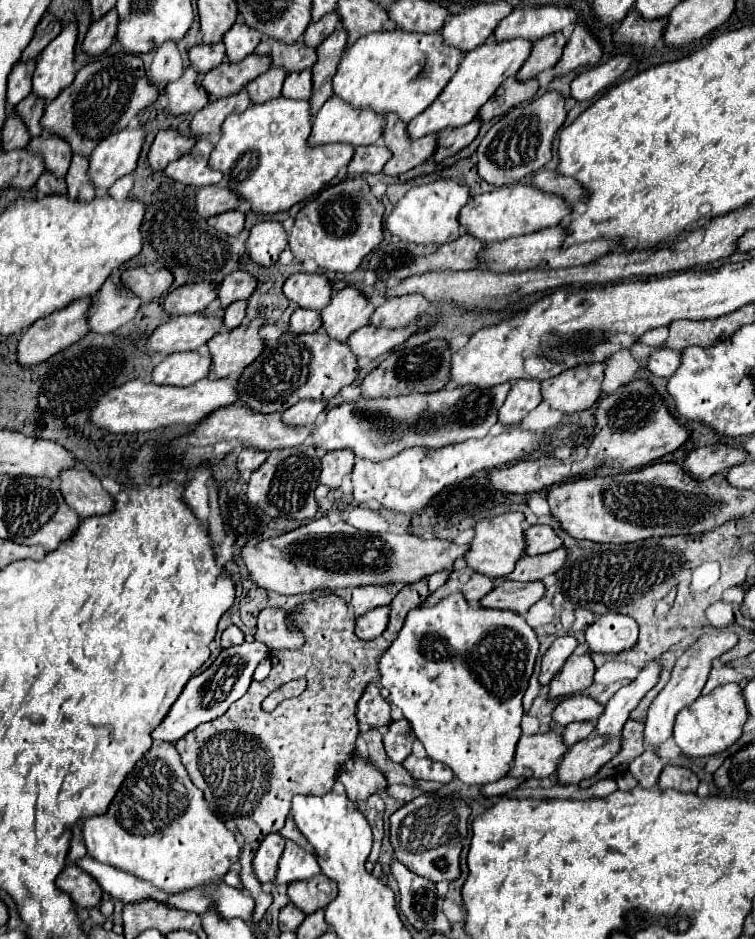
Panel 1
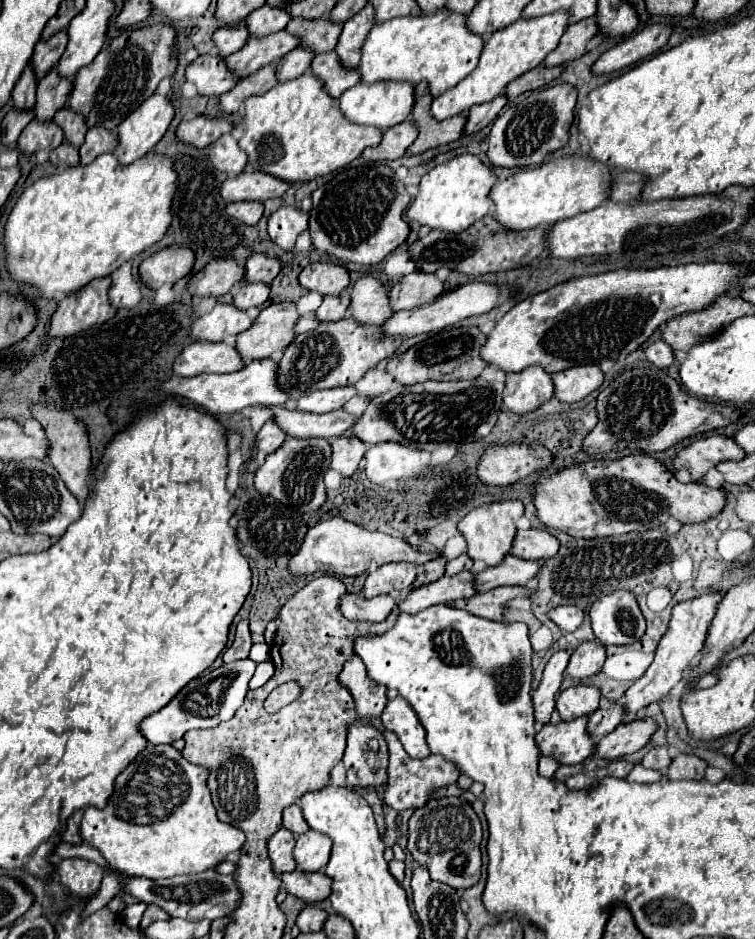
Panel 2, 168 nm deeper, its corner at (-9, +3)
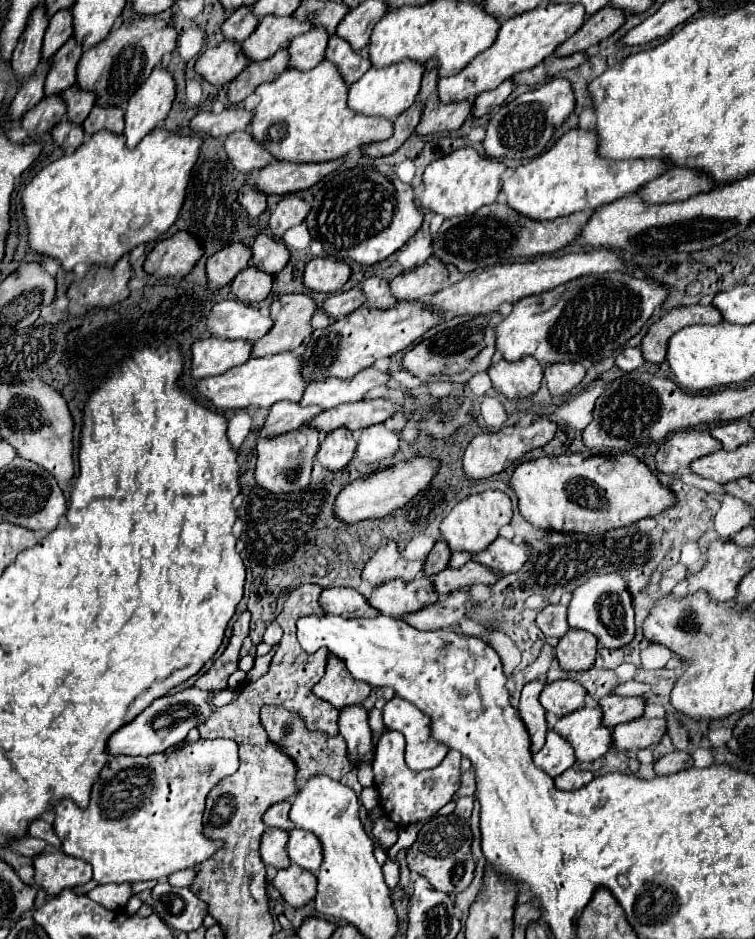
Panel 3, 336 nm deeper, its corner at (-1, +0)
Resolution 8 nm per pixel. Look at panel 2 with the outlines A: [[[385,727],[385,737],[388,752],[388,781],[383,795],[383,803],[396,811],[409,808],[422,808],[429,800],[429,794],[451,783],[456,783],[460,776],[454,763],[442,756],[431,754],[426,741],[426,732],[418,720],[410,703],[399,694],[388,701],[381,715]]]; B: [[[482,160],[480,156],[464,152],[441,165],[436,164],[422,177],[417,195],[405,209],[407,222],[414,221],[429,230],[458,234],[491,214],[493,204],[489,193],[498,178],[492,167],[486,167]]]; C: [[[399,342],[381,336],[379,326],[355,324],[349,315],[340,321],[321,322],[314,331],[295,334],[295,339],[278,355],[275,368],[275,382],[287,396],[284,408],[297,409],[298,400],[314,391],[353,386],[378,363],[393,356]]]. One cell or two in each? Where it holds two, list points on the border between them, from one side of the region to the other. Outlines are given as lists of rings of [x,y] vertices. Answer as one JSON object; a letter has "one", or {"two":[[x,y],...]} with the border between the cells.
{"A":{"two":[[385,730],[389,729],[394,734],[409,756],[421,758],[430,754]]},"B":"one","C":"one"}

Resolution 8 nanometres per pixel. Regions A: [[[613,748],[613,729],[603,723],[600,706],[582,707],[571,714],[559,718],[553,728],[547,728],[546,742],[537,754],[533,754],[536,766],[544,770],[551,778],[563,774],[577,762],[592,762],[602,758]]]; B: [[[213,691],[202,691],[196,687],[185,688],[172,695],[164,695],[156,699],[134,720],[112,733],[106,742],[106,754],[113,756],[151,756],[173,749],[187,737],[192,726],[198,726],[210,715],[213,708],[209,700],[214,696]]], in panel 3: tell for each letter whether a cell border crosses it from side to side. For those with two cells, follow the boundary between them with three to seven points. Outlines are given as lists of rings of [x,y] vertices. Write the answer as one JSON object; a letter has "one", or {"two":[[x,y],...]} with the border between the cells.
{"A":{"two":[[553,728],[571,745],[577,761]]},"B":"one"}

